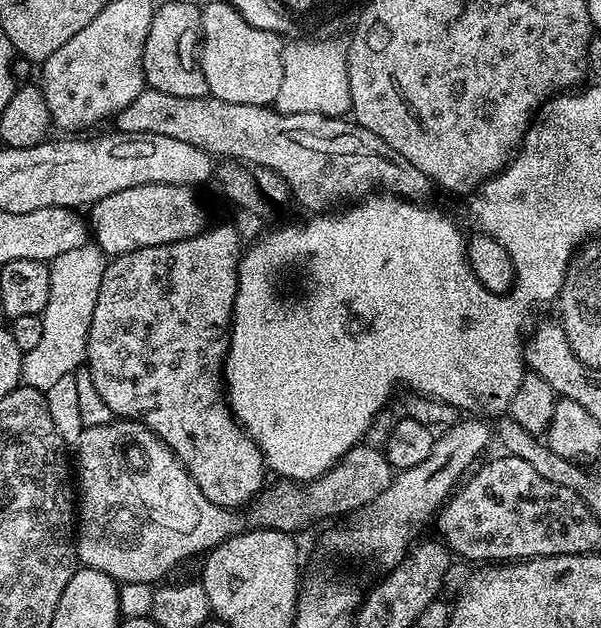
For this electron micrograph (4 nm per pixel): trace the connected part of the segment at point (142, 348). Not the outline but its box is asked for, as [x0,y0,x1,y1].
[85,225,267,508]

